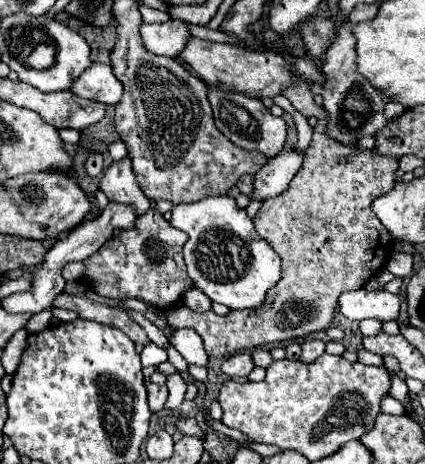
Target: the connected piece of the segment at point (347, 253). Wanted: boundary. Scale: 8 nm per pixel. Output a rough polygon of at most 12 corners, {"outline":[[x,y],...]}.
{"outline":[[326,135],[256,233],[282,257],[258,309],[172,309],[210,357],[328,329],[394,247],[370,205],[398,159]]}

